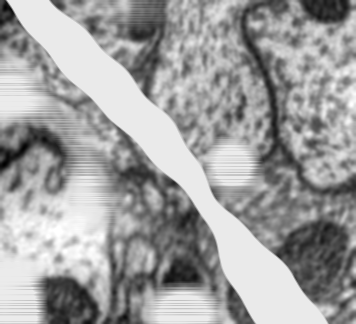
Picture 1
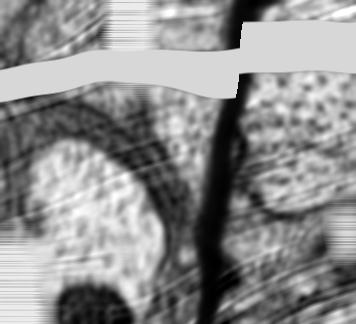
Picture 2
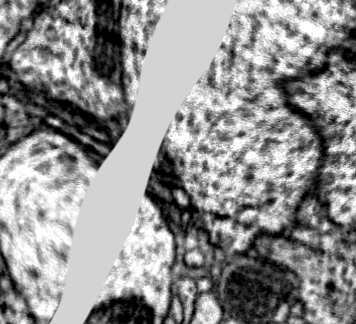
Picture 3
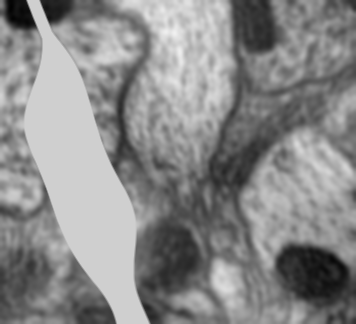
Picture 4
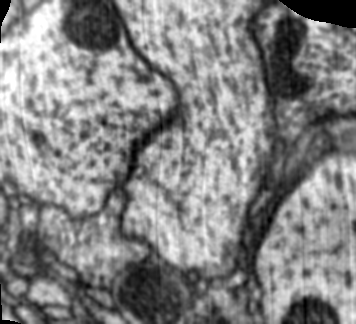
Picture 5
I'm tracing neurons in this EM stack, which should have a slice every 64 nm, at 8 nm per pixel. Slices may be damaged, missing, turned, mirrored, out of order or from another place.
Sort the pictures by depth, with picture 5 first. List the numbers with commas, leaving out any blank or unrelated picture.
5, 2, 3, 4, 1

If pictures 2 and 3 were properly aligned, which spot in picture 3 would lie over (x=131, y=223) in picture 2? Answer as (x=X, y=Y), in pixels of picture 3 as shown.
(x=148, y=236)

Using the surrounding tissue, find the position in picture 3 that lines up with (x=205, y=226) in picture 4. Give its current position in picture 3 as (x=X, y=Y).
(x=212, y=265)

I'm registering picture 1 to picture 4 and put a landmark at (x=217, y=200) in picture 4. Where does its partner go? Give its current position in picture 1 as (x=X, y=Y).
(x=141, y=210)

